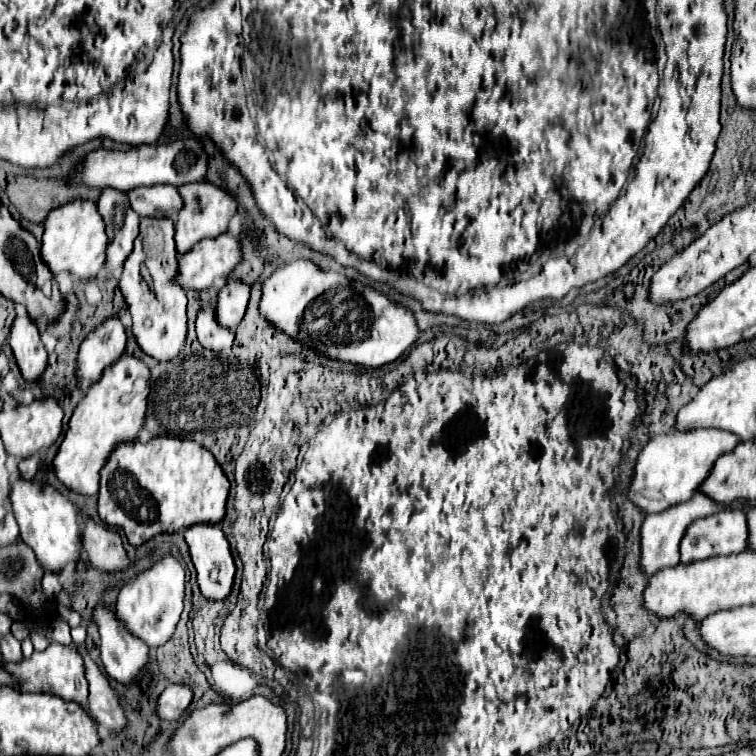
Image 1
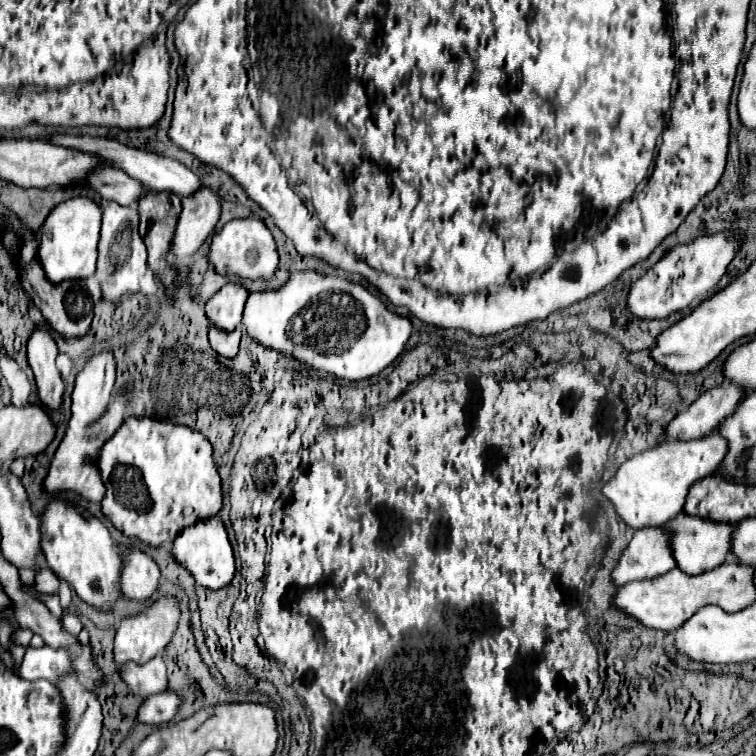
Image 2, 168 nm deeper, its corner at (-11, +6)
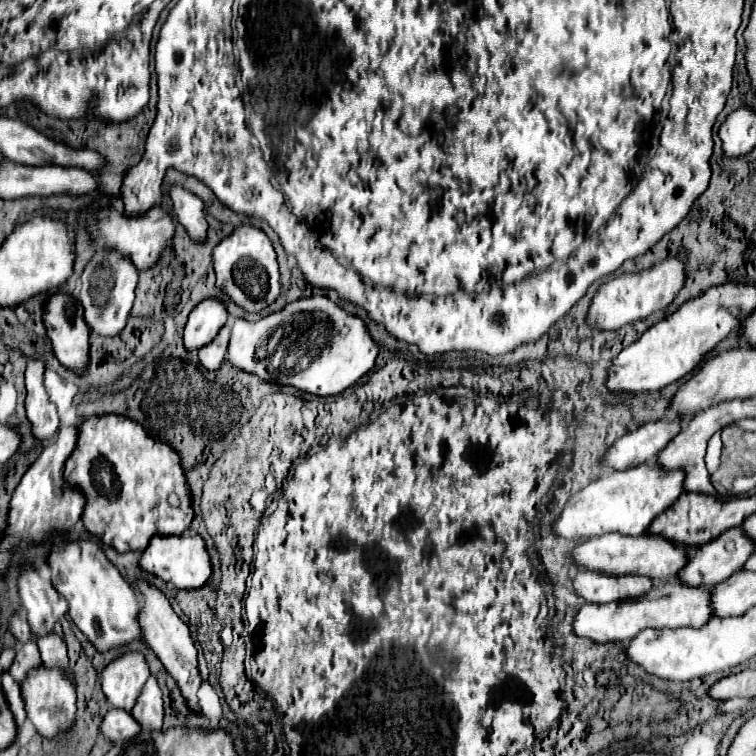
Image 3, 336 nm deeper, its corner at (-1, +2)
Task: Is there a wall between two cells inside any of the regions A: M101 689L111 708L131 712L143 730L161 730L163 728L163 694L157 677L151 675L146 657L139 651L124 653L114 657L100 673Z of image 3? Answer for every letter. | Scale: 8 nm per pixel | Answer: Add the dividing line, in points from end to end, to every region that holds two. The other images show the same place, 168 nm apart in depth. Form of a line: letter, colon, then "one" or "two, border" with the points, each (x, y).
A: two, border (151, 675), (143, 683), (130, 709), (131, 711)

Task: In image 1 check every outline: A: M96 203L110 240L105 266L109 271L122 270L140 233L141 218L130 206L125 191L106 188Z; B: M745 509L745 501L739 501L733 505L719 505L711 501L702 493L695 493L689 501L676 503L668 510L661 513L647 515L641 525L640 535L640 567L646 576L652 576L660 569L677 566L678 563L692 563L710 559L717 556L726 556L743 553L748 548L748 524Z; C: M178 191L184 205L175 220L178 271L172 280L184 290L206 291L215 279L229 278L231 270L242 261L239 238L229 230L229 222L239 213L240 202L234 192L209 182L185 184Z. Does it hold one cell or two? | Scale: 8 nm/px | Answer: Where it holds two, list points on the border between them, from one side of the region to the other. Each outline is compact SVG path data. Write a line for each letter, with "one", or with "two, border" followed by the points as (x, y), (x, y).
A: one
B: two, border (744, 509), (723, 509), (694, 519), (681, 536), (678, 548), (680, 561)
C: two, border (228, 230), (214, 237), (199, 240), (191, 248), (178, 256)

